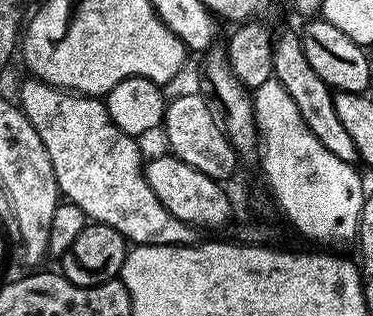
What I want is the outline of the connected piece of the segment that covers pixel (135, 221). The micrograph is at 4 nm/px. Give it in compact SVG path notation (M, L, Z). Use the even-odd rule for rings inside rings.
M28 77L28 82L19 86L17 104L25 112L29 124L37 128L37 136L41 136L41 144L45 144L45 152L49 152L49 160L53 160L53 172L57 176L60 195L66 201L77 204L81 212L85 212L91 222L100 222L109 228L117 228L128 243L140 246L189 246L200 241L200 231L190 222L181 220L171 214L161 200L157 200L157 192L149 188L145 173L145 157L132 135L121 132L107 111L106 101L99 96L76 94L69 90L61 90L38 78Z

